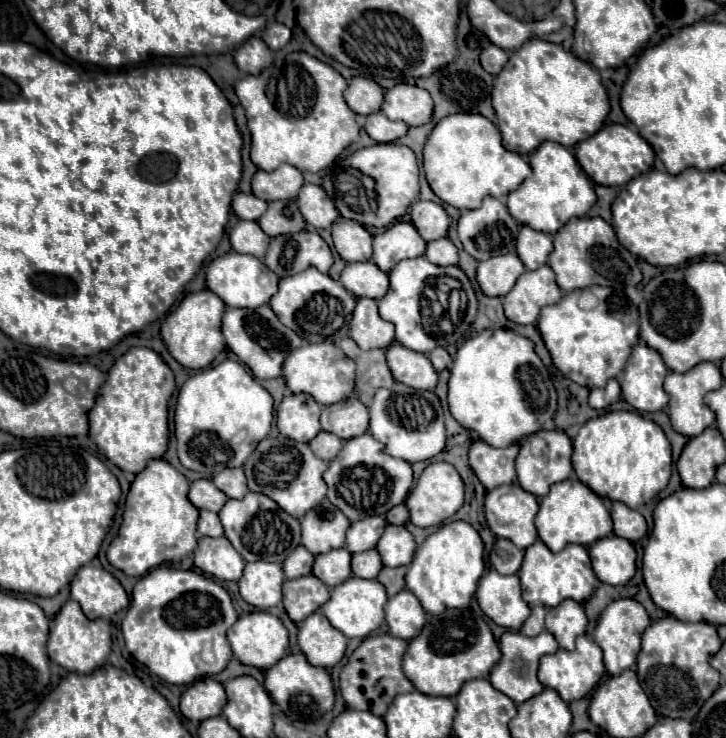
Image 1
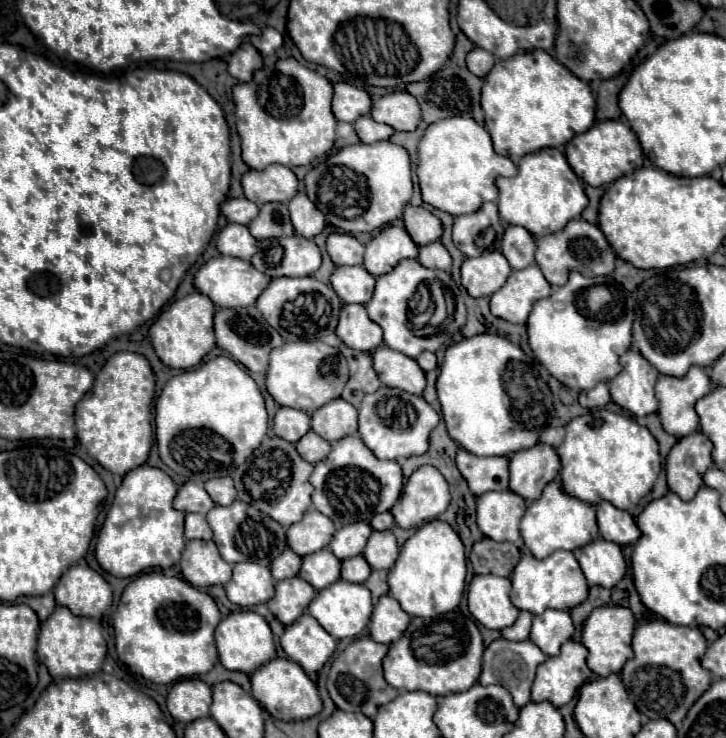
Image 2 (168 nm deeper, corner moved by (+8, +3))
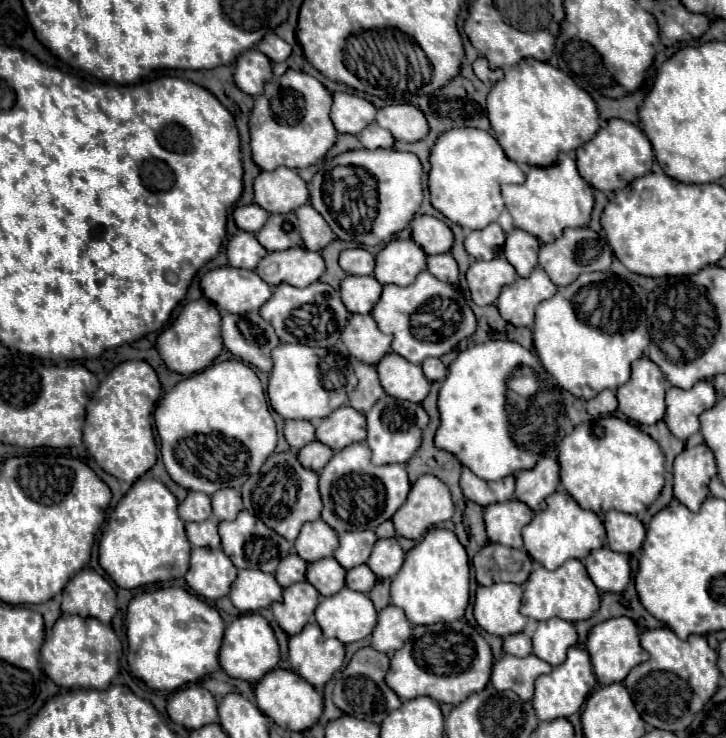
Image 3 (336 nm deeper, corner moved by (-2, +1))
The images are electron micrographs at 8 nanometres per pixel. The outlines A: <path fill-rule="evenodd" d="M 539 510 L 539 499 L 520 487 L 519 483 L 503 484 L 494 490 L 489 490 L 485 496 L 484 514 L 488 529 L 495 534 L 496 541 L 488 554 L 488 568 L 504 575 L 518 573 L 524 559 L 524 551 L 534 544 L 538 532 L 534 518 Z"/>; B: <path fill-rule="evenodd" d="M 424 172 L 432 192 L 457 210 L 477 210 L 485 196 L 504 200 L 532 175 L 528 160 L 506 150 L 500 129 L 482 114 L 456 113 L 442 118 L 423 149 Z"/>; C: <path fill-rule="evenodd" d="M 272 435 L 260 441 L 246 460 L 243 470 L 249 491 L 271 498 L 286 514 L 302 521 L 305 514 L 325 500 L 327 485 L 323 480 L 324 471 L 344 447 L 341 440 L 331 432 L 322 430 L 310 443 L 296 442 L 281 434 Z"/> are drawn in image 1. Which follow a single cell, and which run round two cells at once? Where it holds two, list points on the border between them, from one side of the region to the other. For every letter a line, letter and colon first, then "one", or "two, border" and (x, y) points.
A: two, border (496, 538), (499, 536), (509, 539), (523, 551)
B: one
C: two, border (309, 443), (308, 445), (312, 452), (328, 463)

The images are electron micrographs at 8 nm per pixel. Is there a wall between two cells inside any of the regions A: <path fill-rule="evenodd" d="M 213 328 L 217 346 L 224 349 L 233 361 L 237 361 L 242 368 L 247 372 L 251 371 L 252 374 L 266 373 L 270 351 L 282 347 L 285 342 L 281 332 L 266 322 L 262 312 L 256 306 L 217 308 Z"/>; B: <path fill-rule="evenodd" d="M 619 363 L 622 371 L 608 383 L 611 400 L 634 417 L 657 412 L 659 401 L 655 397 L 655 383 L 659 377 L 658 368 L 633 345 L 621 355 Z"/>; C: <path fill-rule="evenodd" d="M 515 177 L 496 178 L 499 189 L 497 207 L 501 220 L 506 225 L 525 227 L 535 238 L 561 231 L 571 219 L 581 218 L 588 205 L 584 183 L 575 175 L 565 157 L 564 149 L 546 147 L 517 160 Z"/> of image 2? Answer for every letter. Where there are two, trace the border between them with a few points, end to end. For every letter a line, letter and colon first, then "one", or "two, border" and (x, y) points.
A: one
B: one
C: one

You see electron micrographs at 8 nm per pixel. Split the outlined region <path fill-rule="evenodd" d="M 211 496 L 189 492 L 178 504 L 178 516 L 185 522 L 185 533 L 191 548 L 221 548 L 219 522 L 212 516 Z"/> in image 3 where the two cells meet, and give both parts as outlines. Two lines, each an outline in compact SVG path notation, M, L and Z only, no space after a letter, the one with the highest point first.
M189 492L178 504L178 516L185 523L201 522L213 518L210 502L211 496L202 492Z
M214 518L198 523L185 523L185 533L188 537L191 548L221 548L218 525L219 522Z

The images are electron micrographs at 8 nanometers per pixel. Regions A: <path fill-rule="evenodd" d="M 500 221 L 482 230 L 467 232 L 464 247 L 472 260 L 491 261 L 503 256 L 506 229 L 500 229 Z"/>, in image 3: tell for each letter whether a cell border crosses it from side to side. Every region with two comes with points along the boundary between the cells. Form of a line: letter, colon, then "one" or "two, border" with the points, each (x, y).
A: one

